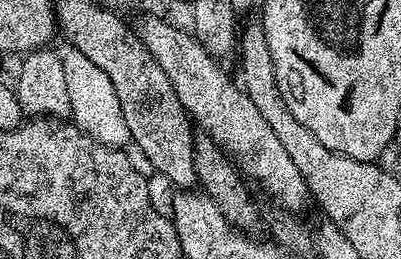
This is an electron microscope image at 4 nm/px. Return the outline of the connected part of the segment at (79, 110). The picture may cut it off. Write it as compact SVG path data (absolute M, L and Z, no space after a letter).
M68 48L61 53L62 68L68 92L70 118L79 129L93 140L110 147L123 147L129 141L127 126L120 110L116 92L107 74L95 66L82 52Z

